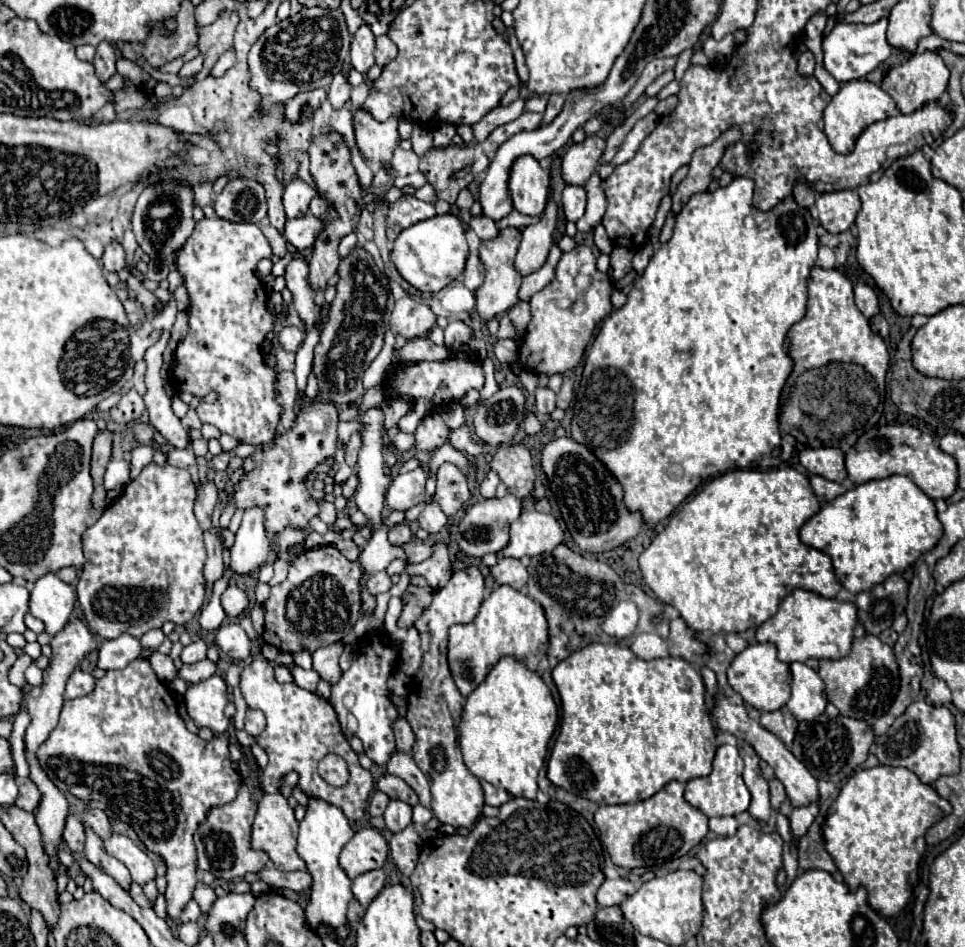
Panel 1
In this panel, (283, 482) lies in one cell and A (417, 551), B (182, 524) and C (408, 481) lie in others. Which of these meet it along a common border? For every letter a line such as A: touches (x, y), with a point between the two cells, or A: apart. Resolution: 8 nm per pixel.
A: apart
B: apart
C: apart

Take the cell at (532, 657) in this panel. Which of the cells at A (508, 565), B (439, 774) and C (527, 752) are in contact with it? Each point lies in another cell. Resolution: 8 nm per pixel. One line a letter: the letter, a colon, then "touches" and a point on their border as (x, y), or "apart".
A: touches (510, 586)
B: touches (447, 647)
C: touches (495, 664)

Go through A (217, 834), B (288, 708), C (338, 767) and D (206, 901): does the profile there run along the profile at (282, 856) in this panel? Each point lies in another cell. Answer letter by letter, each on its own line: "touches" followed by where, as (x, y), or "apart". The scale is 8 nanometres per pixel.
A: touches (250, 835)
B: touches (270, 793)
C: apart
D: apart

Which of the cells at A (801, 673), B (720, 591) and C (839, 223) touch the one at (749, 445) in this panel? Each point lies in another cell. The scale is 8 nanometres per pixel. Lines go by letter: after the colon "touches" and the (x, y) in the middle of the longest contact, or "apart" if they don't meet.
A: apart
B: touches (694, 493)
C: touches (812, 216)

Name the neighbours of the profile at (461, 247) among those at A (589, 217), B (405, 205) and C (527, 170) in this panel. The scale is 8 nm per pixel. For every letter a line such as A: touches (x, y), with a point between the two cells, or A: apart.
A: apart
B: touches (414, 224)
C: apart

